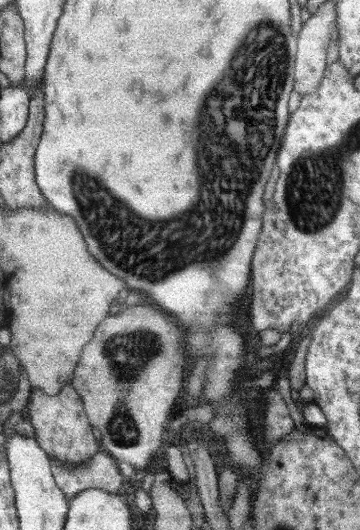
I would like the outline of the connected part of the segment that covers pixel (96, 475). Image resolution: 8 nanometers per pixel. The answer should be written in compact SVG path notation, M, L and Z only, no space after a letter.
M106 451L96 452L92 458L80 464L66 464L58 458L52 458L52 462L56 482L66 494L68 502L87 489L116 493L123 486L123 476L117 462Z

